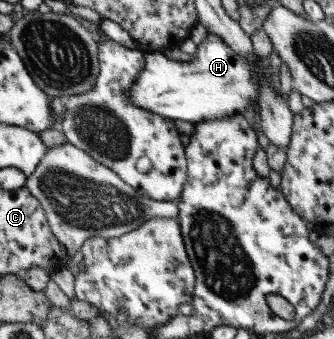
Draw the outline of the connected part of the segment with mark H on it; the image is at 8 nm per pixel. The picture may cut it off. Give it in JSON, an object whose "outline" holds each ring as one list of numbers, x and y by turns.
{"outline":[[207,33,196,47,195,59,189,63,168,59,162,52,145,52,143,70,139,72,135,84,131,84,129,88,129,101,137,109,153,113,157,117,188,123,212,121,222,116,231,116,231,114,243,116,245,109,252,108,253,103,257,104,257,85,261,80,267,80,269,85,271,83,267,59,263,61,260,56,254,54,254,60,249,62,246,58,237,56,216,34,211,33]]}

